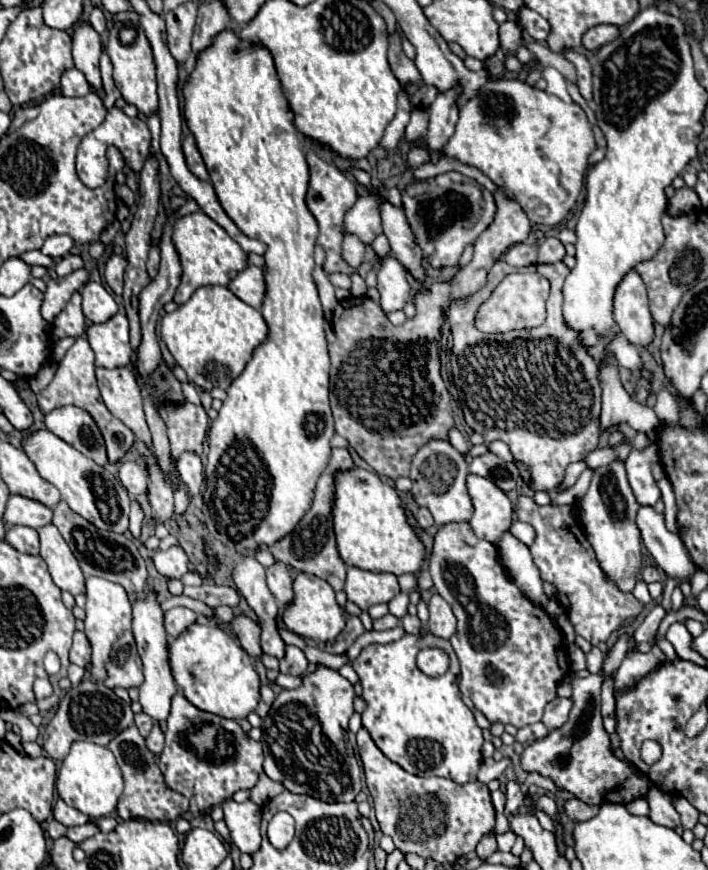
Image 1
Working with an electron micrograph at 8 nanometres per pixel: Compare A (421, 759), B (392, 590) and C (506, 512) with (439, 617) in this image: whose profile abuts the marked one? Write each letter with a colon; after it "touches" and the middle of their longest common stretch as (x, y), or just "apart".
A: touches (437, 635)
B: apart
C: apart

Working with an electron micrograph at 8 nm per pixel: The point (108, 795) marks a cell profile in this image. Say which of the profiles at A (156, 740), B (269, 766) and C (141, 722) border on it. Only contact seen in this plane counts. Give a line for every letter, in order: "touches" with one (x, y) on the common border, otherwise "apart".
A: apart
B: apart
C: apart

